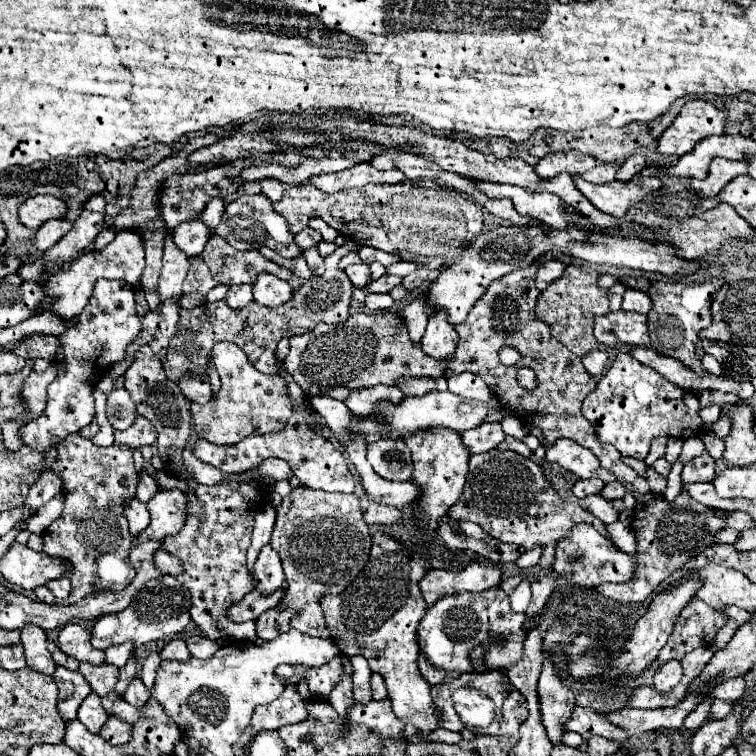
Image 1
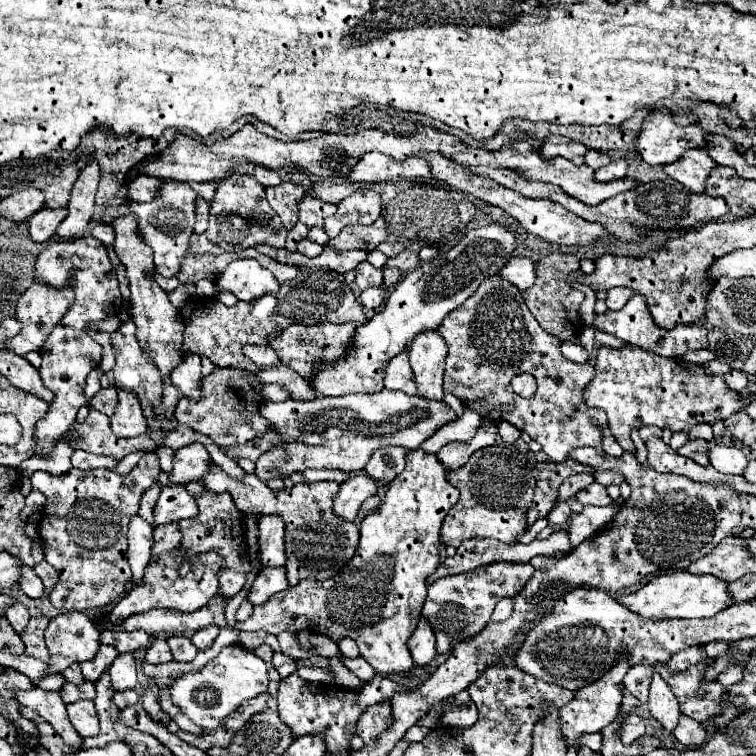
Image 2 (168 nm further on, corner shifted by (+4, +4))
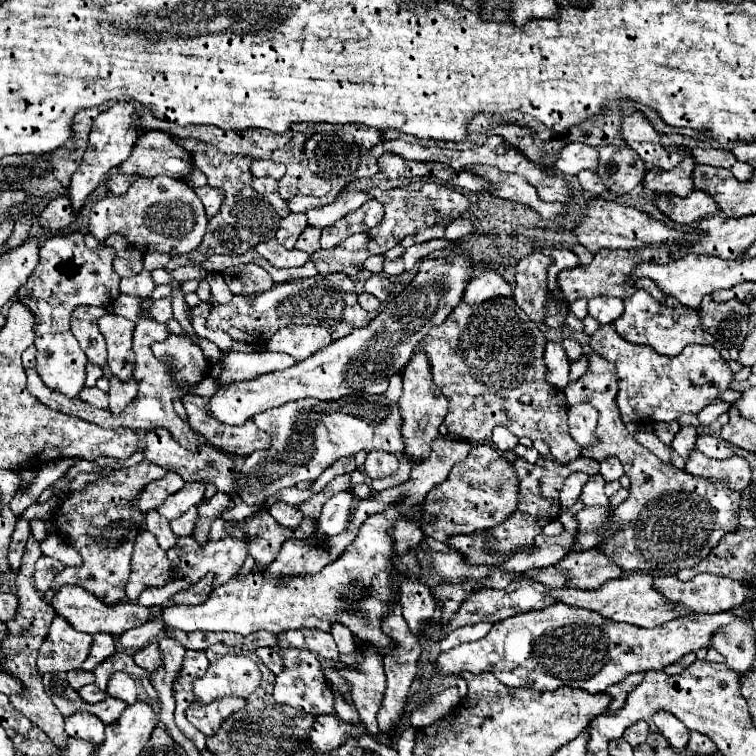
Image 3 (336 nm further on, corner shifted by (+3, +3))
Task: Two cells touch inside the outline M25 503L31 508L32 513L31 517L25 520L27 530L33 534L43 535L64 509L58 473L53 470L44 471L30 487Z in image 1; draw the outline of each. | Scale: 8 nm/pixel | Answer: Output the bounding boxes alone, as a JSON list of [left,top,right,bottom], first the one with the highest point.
[[25,470,61,514],[25,494,64,535]]

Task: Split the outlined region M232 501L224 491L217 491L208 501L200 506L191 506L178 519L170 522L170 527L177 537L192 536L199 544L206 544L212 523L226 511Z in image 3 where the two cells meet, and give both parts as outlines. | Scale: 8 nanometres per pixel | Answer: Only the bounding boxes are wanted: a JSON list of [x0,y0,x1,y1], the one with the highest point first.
[[192,491,232,544],[170,506,198,537]]

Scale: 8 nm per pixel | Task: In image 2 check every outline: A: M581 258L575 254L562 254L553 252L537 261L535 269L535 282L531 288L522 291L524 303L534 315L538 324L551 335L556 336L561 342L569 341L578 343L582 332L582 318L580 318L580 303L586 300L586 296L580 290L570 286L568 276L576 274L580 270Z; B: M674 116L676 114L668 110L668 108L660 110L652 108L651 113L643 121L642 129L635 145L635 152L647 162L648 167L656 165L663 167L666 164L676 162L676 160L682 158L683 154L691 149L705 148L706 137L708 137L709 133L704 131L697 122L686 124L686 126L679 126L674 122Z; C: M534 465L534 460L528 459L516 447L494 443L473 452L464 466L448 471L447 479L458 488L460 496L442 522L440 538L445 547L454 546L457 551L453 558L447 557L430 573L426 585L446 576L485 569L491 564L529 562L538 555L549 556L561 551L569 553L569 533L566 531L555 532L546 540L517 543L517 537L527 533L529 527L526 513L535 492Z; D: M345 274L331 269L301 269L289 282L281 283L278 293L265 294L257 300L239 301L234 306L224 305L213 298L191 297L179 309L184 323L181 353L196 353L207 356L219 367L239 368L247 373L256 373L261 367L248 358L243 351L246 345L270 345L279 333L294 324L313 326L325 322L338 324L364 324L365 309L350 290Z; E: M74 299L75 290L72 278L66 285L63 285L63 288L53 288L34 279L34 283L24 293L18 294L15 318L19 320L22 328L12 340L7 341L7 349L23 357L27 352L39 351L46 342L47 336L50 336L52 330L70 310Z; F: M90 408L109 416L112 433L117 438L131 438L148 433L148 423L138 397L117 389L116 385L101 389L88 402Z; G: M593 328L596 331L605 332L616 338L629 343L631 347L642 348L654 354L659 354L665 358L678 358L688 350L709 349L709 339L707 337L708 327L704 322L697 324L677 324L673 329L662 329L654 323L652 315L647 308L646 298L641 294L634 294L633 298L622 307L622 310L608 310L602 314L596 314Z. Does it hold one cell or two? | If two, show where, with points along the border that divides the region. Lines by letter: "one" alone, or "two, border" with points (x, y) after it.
A: one
B: one
C: two, border (516, 543), (503, 543), (495, 538), (471, 537), (464, 540), (456, 548)
D: one
E: one
F: two, border (118, 389), (117, 405), (110, 417)
G: one

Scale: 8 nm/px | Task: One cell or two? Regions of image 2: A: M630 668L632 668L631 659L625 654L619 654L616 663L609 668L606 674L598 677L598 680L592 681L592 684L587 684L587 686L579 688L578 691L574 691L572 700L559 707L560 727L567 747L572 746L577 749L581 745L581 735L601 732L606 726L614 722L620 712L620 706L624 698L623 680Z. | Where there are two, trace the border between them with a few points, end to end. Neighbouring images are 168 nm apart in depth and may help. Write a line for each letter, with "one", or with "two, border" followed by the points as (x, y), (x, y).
A: one

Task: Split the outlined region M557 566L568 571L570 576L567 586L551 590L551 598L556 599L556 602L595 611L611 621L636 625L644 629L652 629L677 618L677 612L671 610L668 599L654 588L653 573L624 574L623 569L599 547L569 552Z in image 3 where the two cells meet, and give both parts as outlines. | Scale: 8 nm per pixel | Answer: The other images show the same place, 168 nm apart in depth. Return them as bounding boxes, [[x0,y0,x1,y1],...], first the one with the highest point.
[[557,547,624,589],[551,572,677,629]]

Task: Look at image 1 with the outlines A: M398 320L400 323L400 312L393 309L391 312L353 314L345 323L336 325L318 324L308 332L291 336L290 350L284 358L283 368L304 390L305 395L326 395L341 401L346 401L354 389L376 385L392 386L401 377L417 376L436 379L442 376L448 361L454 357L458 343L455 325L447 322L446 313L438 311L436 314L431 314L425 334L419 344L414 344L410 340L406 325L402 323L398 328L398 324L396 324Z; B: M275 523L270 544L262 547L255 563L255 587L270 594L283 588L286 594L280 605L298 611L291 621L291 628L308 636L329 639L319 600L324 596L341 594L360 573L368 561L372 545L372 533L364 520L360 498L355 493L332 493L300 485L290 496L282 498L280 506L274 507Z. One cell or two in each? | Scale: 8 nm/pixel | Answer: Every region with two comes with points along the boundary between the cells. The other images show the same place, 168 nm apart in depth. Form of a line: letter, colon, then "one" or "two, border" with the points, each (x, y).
A: two, border (420, 343), (421, 349), (427, 355), (436, 360), (447, 361)
B: two, border (270, 543), (280, 559), (286, 582), (285, 589)

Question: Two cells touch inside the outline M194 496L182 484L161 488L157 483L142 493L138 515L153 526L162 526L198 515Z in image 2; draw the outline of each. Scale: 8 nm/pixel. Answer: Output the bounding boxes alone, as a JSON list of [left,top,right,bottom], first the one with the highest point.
[[138,483,161,524],[153,484,198,526]]

